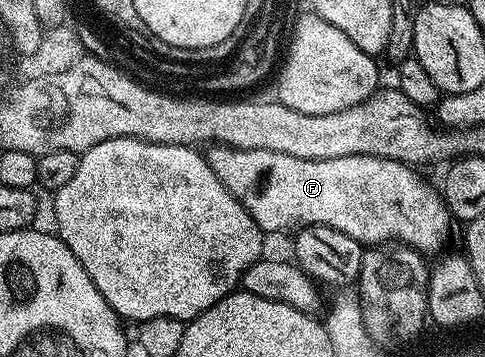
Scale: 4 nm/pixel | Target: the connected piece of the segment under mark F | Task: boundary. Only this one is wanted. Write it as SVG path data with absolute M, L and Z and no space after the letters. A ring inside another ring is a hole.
M219 143L211 146L206 156L214 175L222 179L226 191L246 207L248 214L265 234L280 233L283 229L299 231L308 225L334 227L359 241L361 246L375 247L381 243L400 242L421 254L429 255L448 237L450 214L443 196L430 189L413 166L403 161L350 155L342 159L298 159L278 151L250 151L232 149Z

